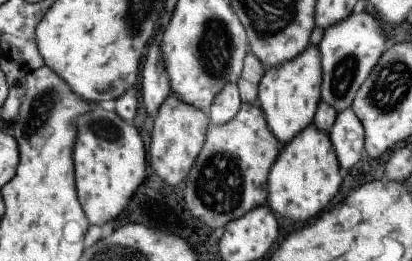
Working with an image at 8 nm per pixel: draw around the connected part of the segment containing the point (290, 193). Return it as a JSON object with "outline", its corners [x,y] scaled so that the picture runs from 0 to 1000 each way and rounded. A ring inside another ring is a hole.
{"outline":[[[755,467],[714,533],[684,556],[670,617],[660,625],[646,693],[646,785],[660,793],[660,816],[738,854],[767,831],[816,747],[830,686],[830,659],[820,655],[816,594],[794,510],[772,502]]]}

